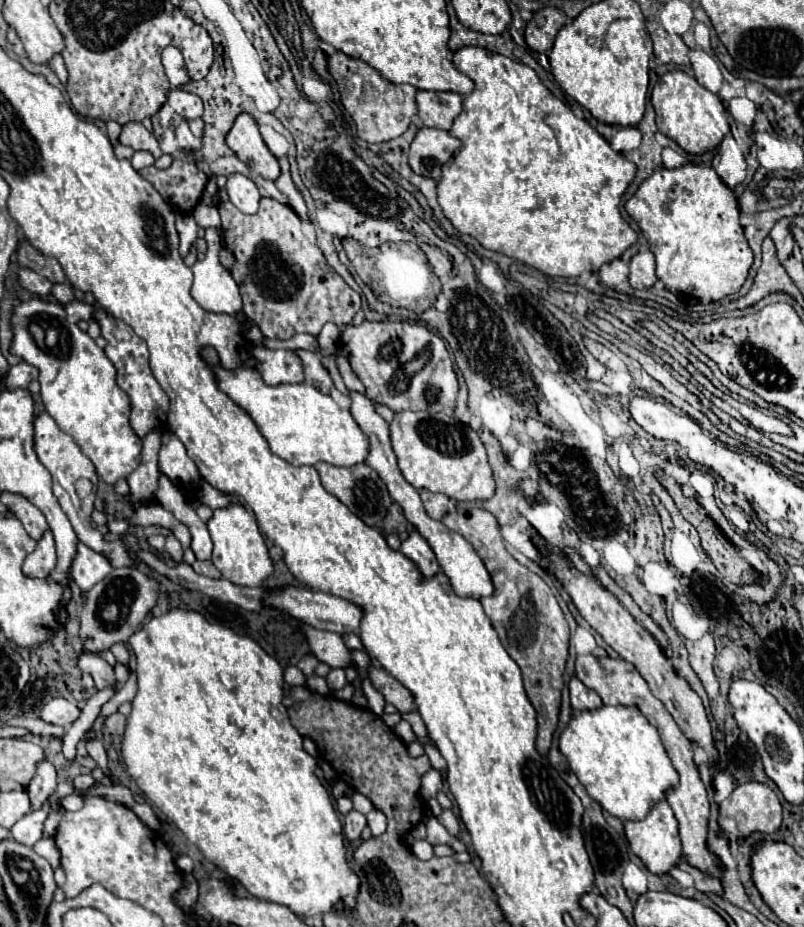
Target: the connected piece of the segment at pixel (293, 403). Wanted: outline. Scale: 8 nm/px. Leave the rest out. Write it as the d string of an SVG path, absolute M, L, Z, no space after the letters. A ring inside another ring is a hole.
M212 349L204 351L204 359L214 367L218 387L250 413L260 433L266 437L272 453L286 459L290 465L316 465L324 461L338 467L354 467L368 459L368 435L358 427L350 411L342 409L330 395L324 395L306 383L270 387L262 381L254 359L234 371L222 369L218 365L218 355Z

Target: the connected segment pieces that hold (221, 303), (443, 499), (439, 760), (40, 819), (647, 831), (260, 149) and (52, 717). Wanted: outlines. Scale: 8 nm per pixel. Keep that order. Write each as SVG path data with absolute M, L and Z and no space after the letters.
M208 227L206 243L208 243L206 257L192 265L192 273L194 273L192 297L206 311L236 315L242 307L242 299L236 281L232 279L230 271L222 267L218 259L218 253L222 249L220 231Z
M420 491L420 497L422 497L422 503L426 507L426 513L436 519L436 521L442 521L444 515L448 513L448 503L450 499L442 493L430 493L430 491Z
M424 744L424 753L428 755L430 764L434 769L439 771L446 769L446 761L435 746Z
M38 809L38 811L30 811L28 815L24 815L12 829L12 837L18 843L26 843L26 845L34 845L38 839L42 839L42 831L44 831L44 821L48 819L48 809Z
M658 801L644 821L624 821L624 829L626 829L626 839L630 843L630 849L634 851L634 855L640 857L640 861L648 867L650 873L662 877L662 875L668 875L672 867L682 863L682 843L678 835L678 821L674 819L674 811L666 801Z
M248 113L236 117L232 129L226 135L226 143L238 155L238 159L244 161L252 171L256 171L264 179L278 179L278 161L266 147L256 121Z
M56 697L51 699L50 703L42 706L39 716L46 723L70 727L80 717L80 709L74 703L66 701L64 697Z

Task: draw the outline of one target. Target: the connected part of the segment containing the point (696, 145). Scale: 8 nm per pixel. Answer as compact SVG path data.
M682 69L668 71L654 85L650 96L651 104L656 109L656 125L658 131L672 141L676 141L686 153L702 155L720 145L724 135L730 133L728 111L722 105L720 97L706 87L702 87L692 75Z

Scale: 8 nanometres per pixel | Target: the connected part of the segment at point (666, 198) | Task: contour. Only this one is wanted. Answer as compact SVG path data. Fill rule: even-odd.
M688 163L676 169L658 169L638 187L636 195L628 199L624 207L646 237L650 251L656 257L656 275L664 281L670 293L698 303L712 303L740 291L748 277L748 269L752 267L754 255L740 225L738 199L712 167Z

